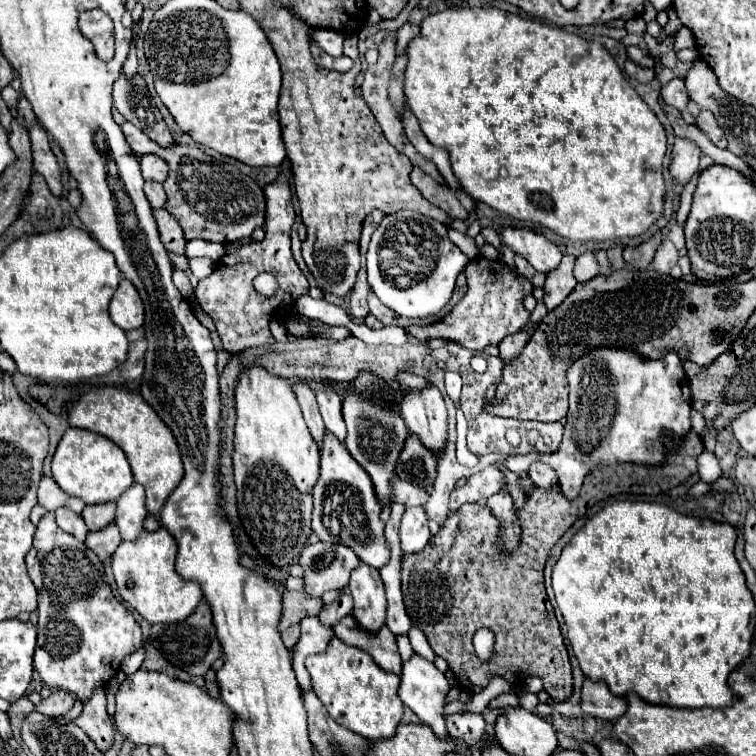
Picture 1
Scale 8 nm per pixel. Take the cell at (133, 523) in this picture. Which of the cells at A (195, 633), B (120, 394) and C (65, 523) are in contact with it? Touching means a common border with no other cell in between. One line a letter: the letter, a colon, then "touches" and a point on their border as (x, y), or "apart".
A: apart
B: touches (145, 495)
C: apart

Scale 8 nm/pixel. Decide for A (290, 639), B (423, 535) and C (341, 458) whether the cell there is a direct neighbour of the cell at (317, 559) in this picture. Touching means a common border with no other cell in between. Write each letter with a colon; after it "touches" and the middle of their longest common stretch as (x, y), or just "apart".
A: apart
B: apart
C: touches (344, 545)

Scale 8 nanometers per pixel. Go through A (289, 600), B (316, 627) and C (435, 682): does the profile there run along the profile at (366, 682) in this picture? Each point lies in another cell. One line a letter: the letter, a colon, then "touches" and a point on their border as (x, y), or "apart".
A: apart
B: touches (311, 655)
C: touches (398, 694)

